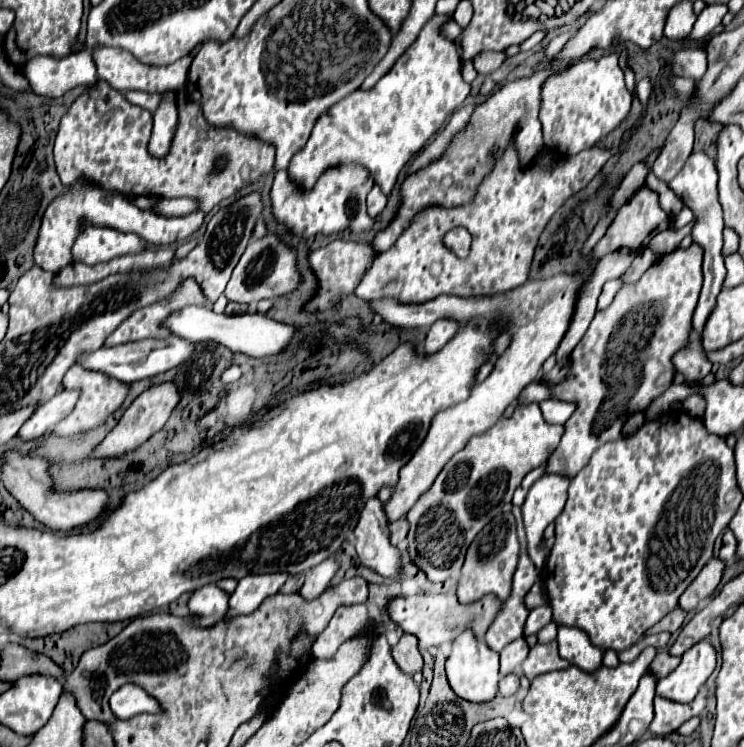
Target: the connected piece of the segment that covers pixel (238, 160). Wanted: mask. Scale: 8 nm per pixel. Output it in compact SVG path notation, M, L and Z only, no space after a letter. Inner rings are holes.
M96 81L76 97L58 127L54 159L62 183L68 187L78 175L86 175L86 179L100 183L104 189L126 197L192 197L200 205L196 211L208 215L212 207L272 171L274 147L242 137L232 129L206 125L202 111L184 95L180 95L178 111L180 121L172 149L164 159L154 159L148 155L152 113L132 105L106 81ZM218 159L228 159L220 173L214 171Z

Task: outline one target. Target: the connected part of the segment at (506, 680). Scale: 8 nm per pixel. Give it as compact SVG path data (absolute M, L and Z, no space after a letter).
M510 673L510 675L506 675L506 677L502 677L502 679L500 679L498 693L500 693L502 697L514 695L514 693L518 691L518 685L520 685L520 681L518 681L518 673Z

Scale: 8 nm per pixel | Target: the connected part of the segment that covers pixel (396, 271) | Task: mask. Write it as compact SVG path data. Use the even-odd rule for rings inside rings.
M512 147L506 149L498 157L492 173L478 187L472 203L452 209L430 207L414 217L402 237L386 253L374 257L370 271L354 291L356 297L368 303L396 299L404 305L418 305L442 293L486 297L520 287L528 279L534 247L552 215L600 173L612 153L592 147L574 157L562 155L552 171L542 171L534 163L520 169L518 153ZM454 225L466 227L472 235L472 249L466 259L454 257L454 251L442 241Z

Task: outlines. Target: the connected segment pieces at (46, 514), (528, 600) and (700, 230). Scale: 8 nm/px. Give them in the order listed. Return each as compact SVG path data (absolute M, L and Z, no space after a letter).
M8 453L2 465L2 481L6 489L18 499L18 503L52 531L66 533L66 531L84 527L104 513L108 505L106 491L96 489L96 491L78 491L78 493L54 493L50 487L52 479L48 469L50 469L50 463L40 457L24 457L20 453Z
M540 589L537 593L529 591L524 598L524 602L527 607L532 607L528 608L531 610L533 607L537 607L543 603L546 603L546 599L546 590Z
M694 151L686 165L682 167L682 171L676 175L676 195L692 207L694 217L698 219L698 223L694 225L692 231L692 239L696 243L700 243L704 247L704 287L700 293L700 301L698 307L694 311L694 327L698 329L698 333L702 331L710 311L716 305L716 297L722 291L722 283L726 277L726 267L724 267L724 255L722 255L722 229L724 229L724 221L722 221L722 207L718 203L718 169L716 169L716 161L712 157L708 157L704 151Z

